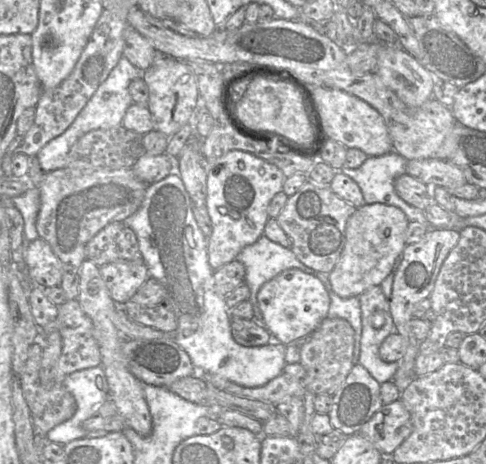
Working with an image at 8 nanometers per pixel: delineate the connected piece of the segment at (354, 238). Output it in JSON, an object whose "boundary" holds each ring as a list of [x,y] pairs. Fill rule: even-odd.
{"boundary":[[[373,203],[357,208],[346,224],[343,251],[329,273],[333,291],[341,298],[359,297],[369,288],[380,285],[406,246],[408,224],[409,220],[404,212],[395,206]]]}

